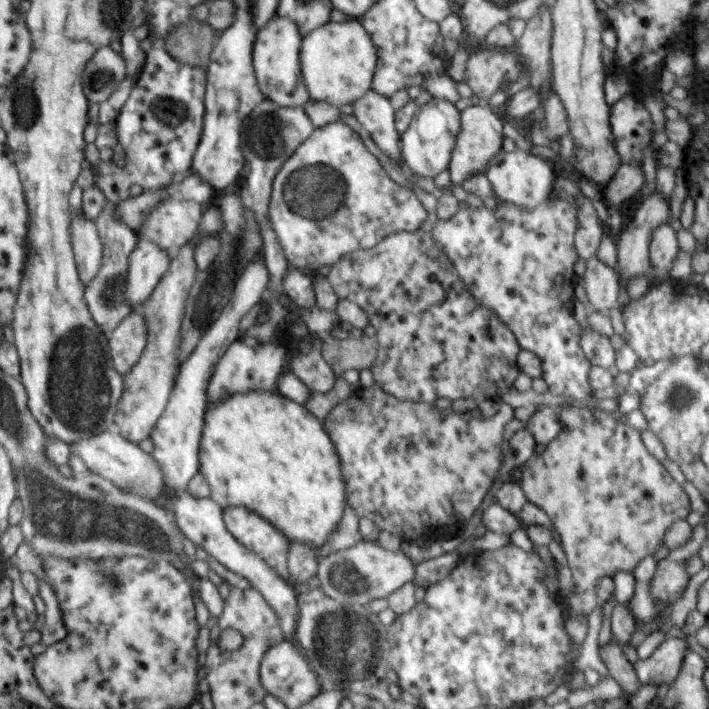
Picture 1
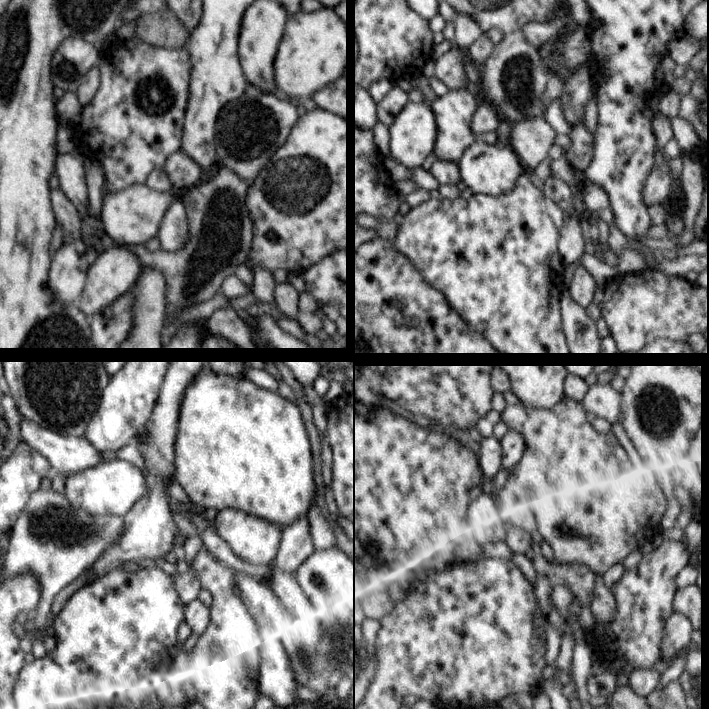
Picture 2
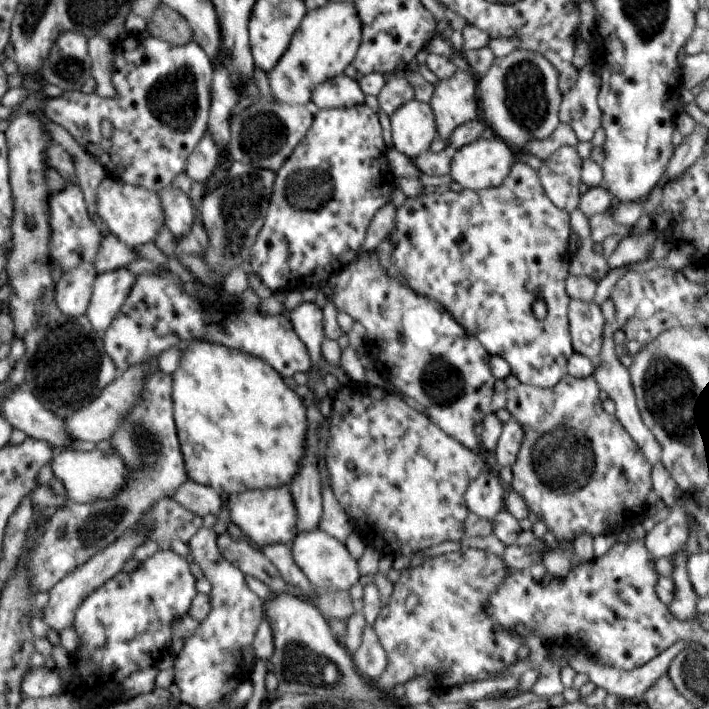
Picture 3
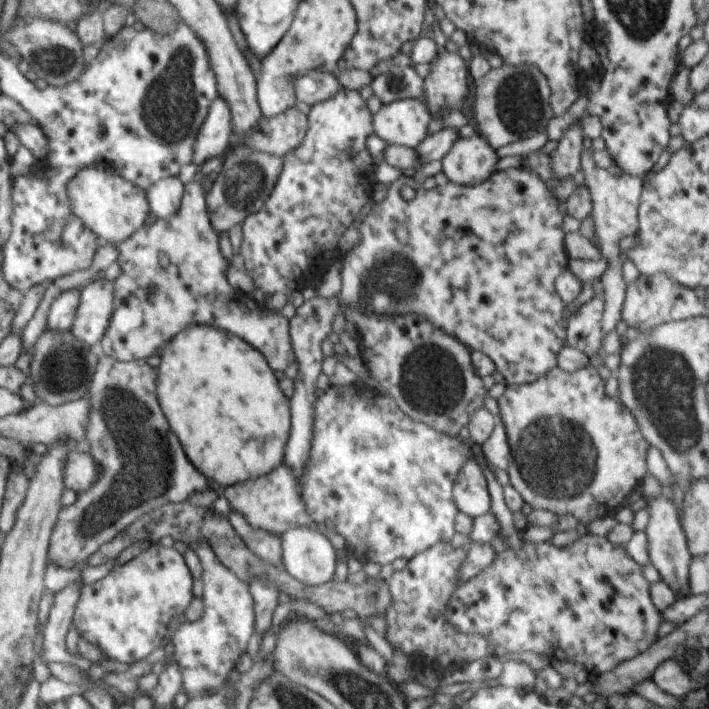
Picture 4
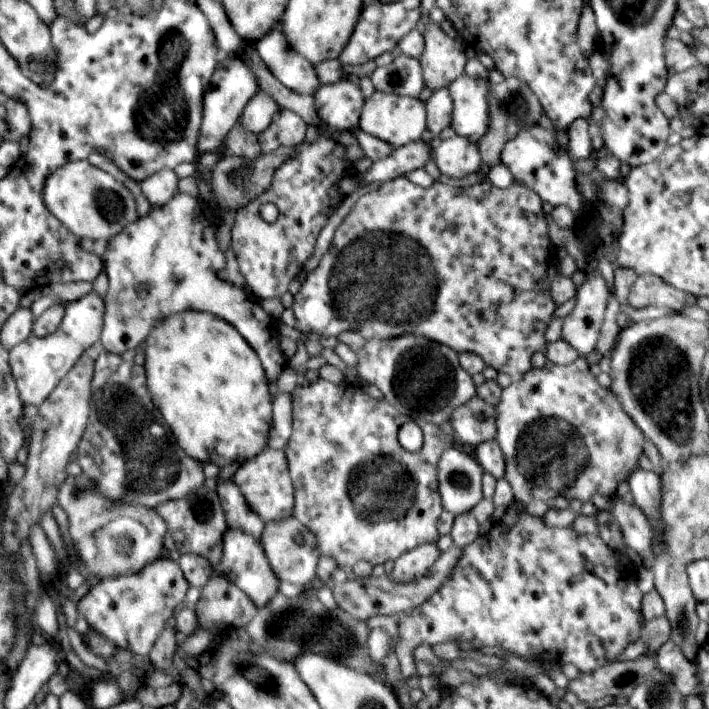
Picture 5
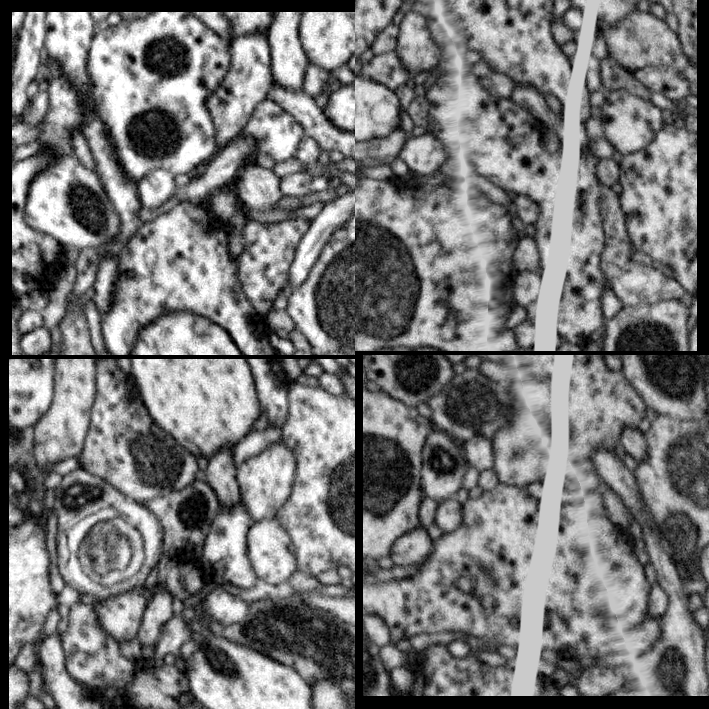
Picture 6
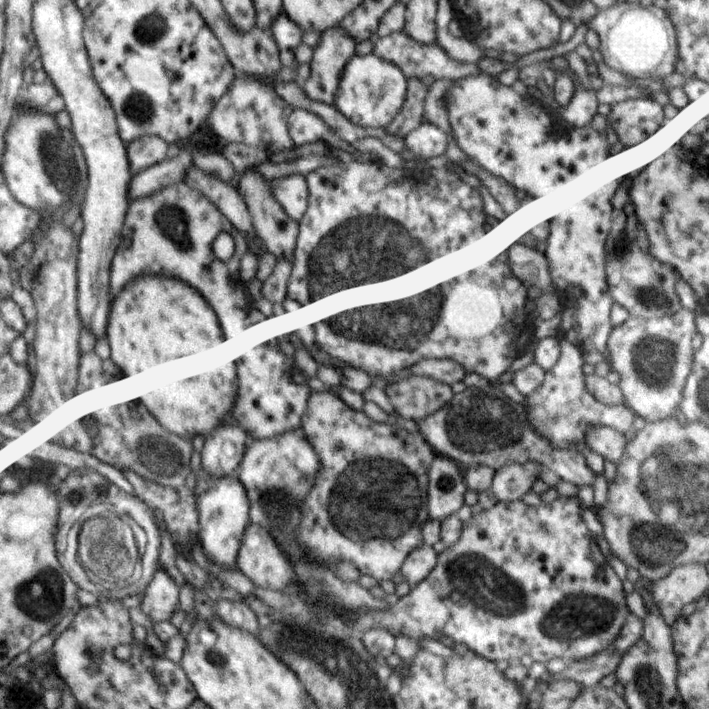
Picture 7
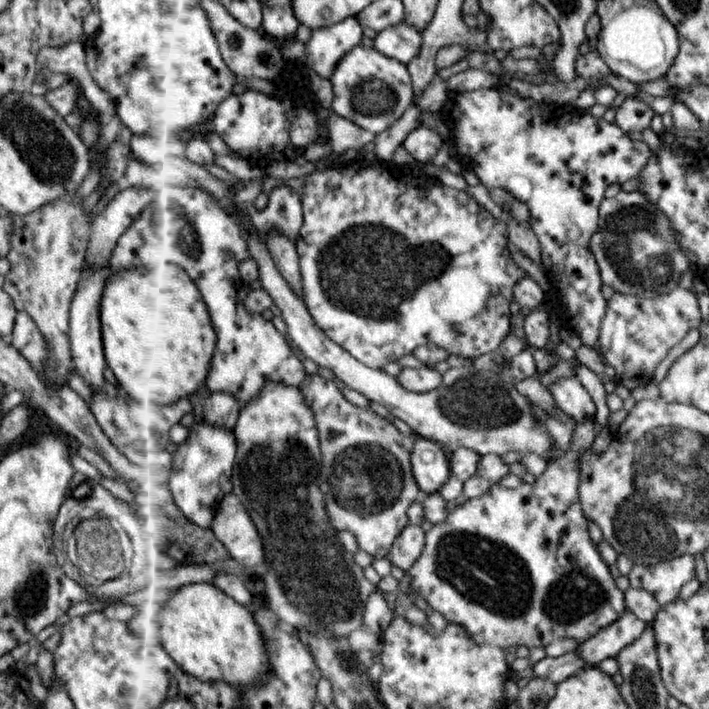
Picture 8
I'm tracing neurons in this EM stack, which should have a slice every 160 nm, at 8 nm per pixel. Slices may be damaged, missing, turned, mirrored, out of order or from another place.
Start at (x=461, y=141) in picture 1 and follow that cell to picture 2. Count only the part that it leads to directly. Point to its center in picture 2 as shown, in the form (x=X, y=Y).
(x=453, y=112)

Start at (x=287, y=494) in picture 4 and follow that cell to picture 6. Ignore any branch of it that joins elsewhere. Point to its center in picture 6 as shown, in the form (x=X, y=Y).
(x=266, y=482)

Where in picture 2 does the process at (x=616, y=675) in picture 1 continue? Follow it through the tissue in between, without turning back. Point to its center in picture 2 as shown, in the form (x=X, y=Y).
(x=625, y=703)

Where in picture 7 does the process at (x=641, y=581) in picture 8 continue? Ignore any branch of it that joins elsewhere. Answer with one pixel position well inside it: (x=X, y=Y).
(x=690, y=582)

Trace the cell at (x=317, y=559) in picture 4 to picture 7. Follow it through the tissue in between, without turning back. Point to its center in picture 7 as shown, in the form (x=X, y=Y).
(x=261, y=559)

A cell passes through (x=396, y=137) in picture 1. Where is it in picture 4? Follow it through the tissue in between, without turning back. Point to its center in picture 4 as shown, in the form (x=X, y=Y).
(x=316, y=87)

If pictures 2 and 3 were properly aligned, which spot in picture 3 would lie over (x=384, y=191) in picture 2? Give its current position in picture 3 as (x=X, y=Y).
(x=394, y=191)

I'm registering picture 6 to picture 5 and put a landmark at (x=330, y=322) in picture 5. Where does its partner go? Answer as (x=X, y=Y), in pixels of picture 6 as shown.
(x=332, y=337)

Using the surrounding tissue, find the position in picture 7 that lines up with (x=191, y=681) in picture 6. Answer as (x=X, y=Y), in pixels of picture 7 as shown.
(x=204, y=688)

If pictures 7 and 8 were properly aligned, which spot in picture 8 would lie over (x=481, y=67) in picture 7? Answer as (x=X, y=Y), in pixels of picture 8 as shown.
(x=485, y=68)

